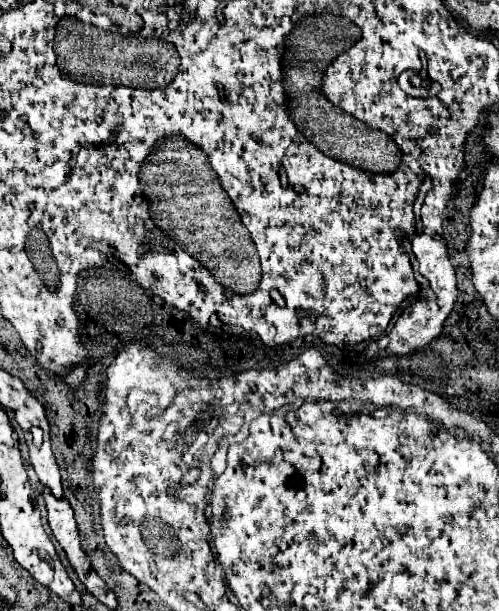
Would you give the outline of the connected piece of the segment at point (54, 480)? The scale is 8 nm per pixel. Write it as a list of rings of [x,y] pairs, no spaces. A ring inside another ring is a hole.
[[[37,450],[37,458],[31,458],[31,464],[41,480],[43,486],[51,488],[51,492],[55,496],[63,496],[63,488],[61,488],[61,474],[59,474],[59,466],[55,462],[55,456],[51,454],[51,450]]]

